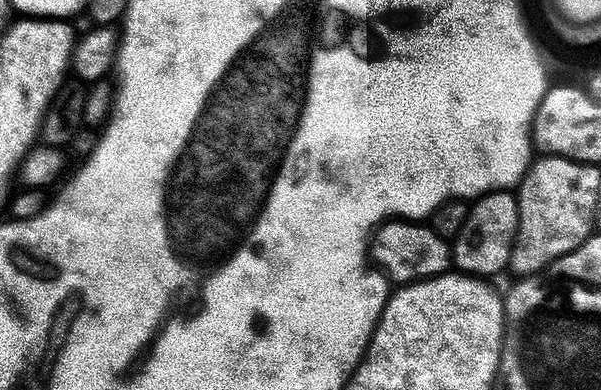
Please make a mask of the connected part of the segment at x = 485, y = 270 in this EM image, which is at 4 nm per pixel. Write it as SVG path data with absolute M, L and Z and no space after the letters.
M495 191L487 193L473 202L470 217L464 227L452 241L452 261L461 272L470 274L471 277L494 279L497 273L506 273L510 256L514 250L514 241L518 238L518 198L510 191Z

